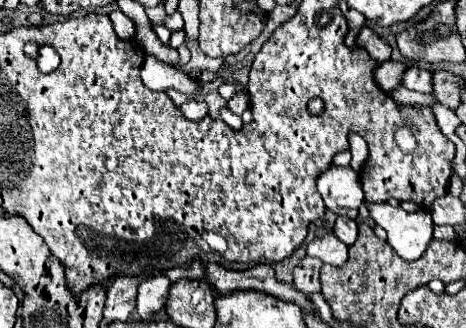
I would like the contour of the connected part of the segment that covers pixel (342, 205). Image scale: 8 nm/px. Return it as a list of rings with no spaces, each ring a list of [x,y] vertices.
[[[330,165],[318,175],[316,187],[330,211],[350,219],[358,217],[358,207],[364,201],[364,193],[360,187],[360,175],[350,165]]]

